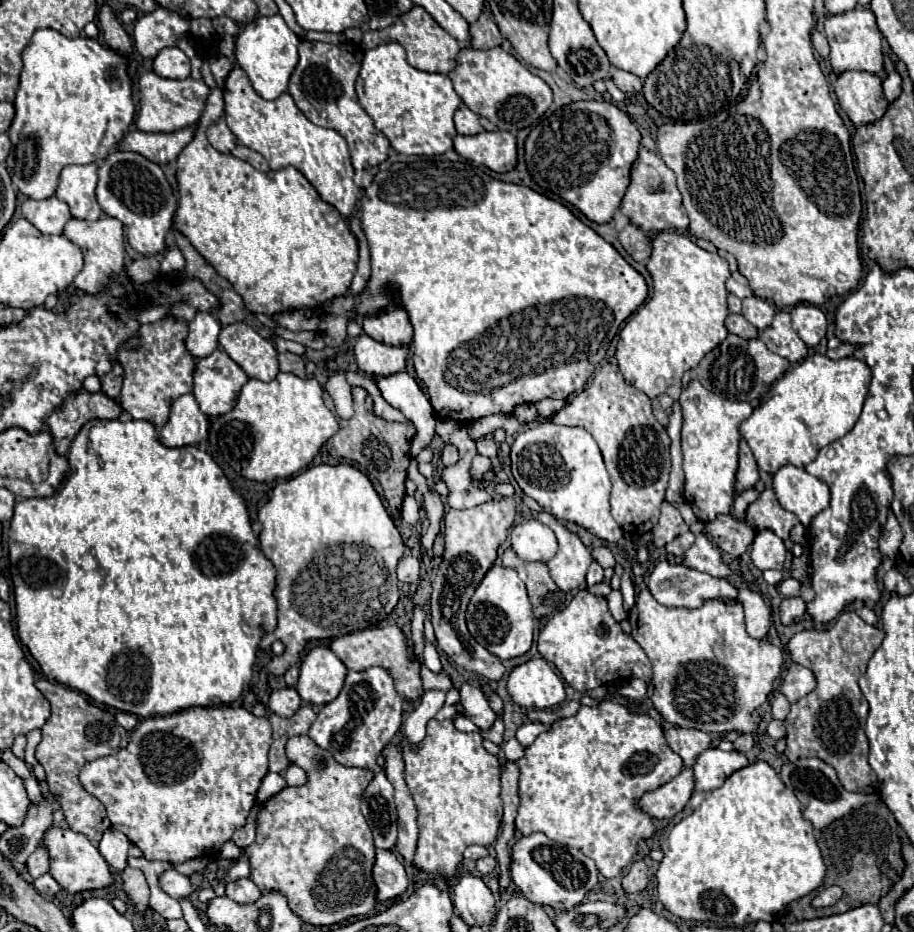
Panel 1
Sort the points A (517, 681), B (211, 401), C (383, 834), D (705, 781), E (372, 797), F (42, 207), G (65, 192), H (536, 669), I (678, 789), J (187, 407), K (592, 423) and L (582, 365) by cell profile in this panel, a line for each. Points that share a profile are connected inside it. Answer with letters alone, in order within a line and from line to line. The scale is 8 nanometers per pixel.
A H
B
C E
D
F
G
I
J
K
L

